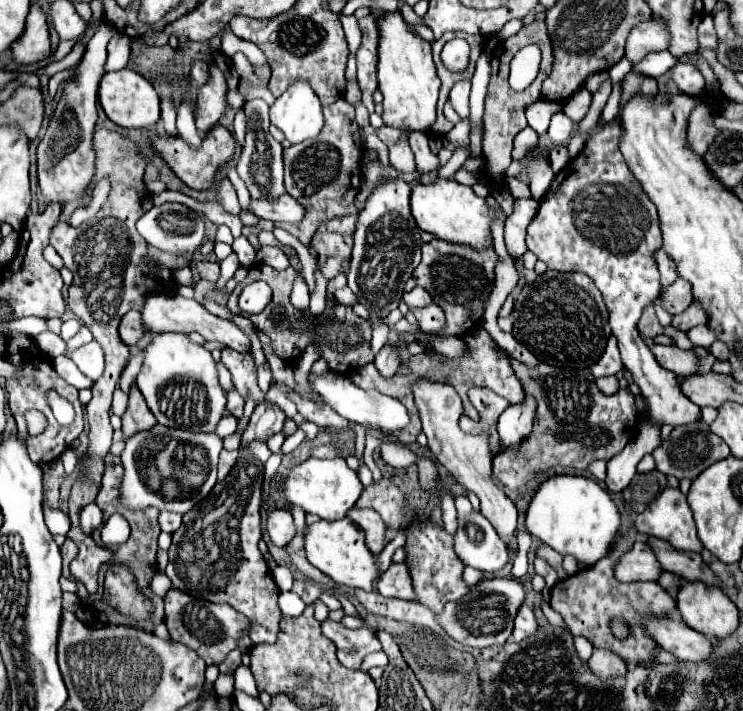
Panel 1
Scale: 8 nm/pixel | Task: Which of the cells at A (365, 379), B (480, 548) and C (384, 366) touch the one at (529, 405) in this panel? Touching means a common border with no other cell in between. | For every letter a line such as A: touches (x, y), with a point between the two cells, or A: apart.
A: touches (520, 401)
B: apart
C: apart

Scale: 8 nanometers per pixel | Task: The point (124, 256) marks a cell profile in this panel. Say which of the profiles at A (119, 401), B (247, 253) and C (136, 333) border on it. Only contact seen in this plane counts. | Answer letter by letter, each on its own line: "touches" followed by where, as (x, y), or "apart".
A: touches (112, 399)
B: apart
C: touches (119, 326)

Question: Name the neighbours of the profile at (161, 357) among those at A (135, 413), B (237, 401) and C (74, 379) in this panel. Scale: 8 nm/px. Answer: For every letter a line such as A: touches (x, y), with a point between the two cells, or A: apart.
A: touches (146, 401)
B: touches (226, 400)
C: apart

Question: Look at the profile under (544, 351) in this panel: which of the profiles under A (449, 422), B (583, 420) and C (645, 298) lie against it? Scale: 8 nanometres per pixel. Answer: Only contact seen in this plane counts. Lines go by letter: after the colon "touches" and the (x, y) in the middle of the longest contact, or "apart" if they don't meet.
A: apart
B: touches (564, 367)
C: touches (595, 285)

